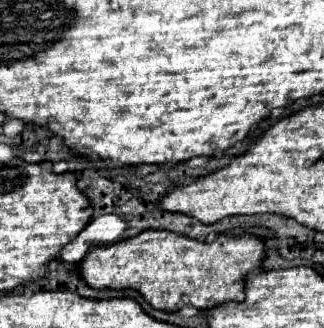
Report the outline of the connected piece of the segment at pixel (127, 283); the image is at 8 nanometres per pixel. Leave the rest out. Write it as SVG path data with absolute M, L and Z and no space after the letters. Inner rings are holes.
M145 230L133 238L125 238L125 240L119 240L115 244L109 244L109 246L89 248L85 258L79 262L77 272L85 280L87 286L97 288L97 290L105 290L105 288L137 290L145 298L145 302L149 302L155 310L177 312L185 304L191 304L199 310L207 310L207 308L213 308L221 302L243 300L245 298L243 278L247 272L261 268L263 258L265 258L265 244L263 244L263 240L253 238L253 236L233 238L233 236L219 234L215 238L215 242L209 244L209 242L191 240L183 234L175 234L169 230Z

